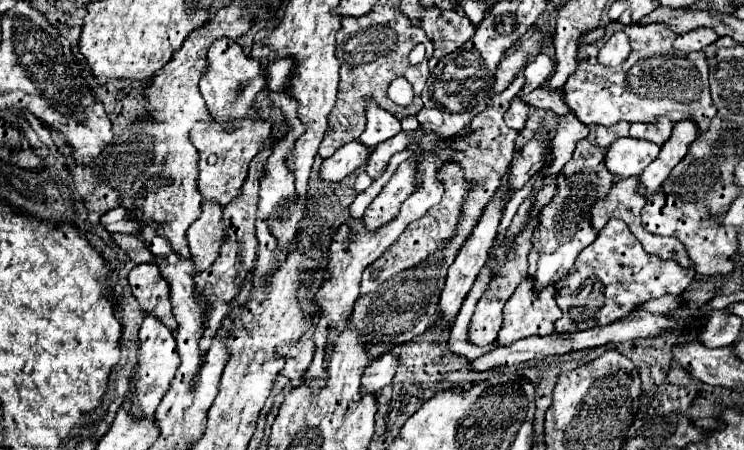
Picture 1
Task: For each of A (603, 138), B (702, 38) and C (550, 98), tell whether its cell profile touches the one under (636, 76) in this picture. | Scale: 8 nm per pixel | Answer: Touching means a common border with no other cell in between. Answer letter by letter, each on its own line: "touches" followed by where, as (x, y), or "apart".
A: touches (615, 123)
B: touches (682, 50)
C: touches (565, 101)

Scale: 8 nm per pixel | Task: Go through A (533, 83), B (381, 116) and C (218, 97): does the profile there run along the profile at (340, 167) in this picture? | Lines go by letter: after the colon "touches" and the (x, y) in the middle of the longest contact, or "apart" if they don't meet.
A: apart
B: touches (363, 145)
C: apart

